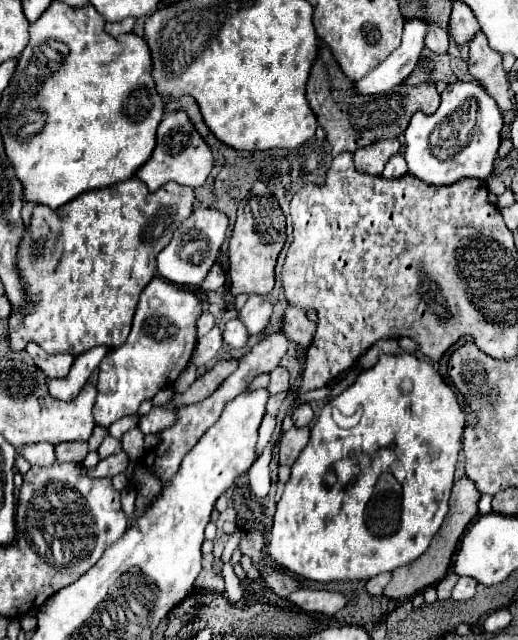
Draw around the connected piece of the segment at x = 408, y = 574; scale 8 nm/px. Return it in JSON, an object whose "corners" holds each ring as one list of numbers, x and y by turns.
{"corners":[[466,475,460,477,454,487,452,487,452,497,450,497,450,511,440,527,440,531,434,535,434,541,430,543,430,549,426,549,426,553,422,553,422,557,418,557,418,561,412,561,410,565,398,567,392,573,392,581,386,585,384,595,392,597,392,599,408,599,420,591,424,591,430,585,436,585,438,581,442,581,450,569,450,561,452,555,456,551,456,545,462,537,462,533,466,531,468,523,472,523,478,517,478,501,480,501,480,493,474,485,474,481,470,481]]}

